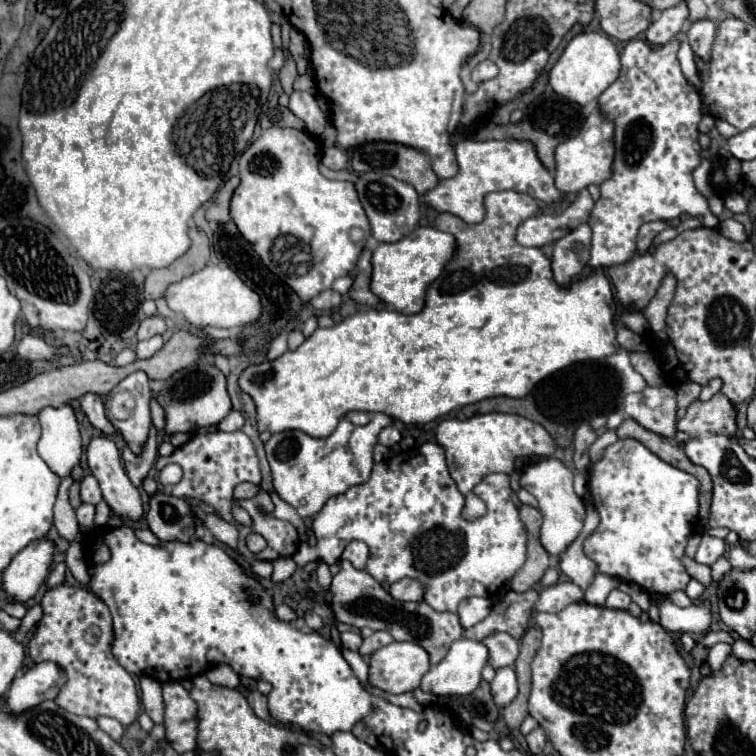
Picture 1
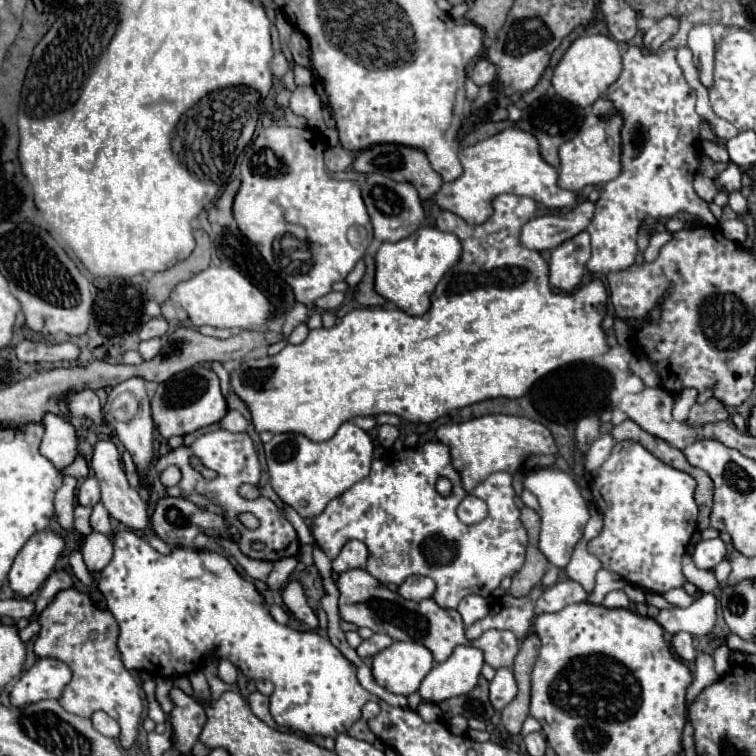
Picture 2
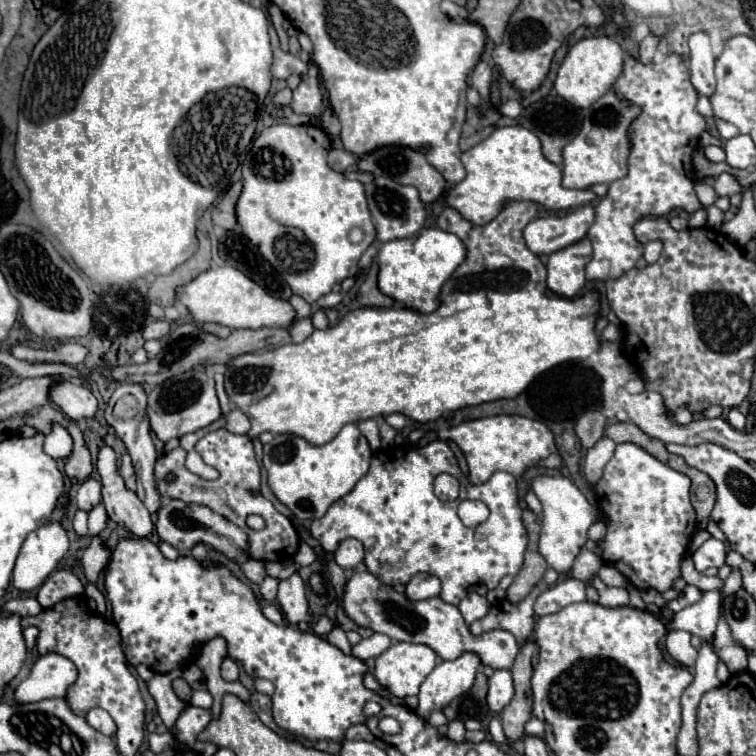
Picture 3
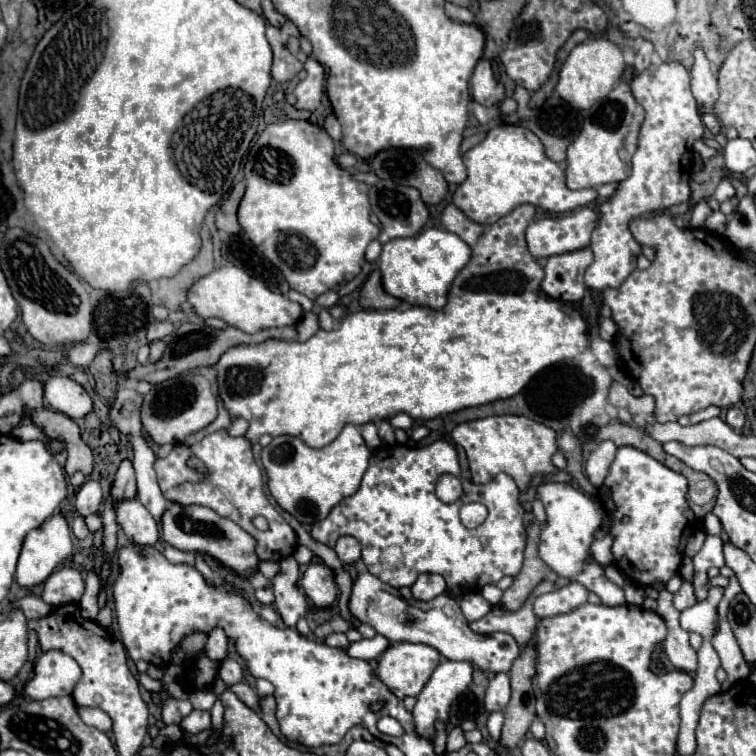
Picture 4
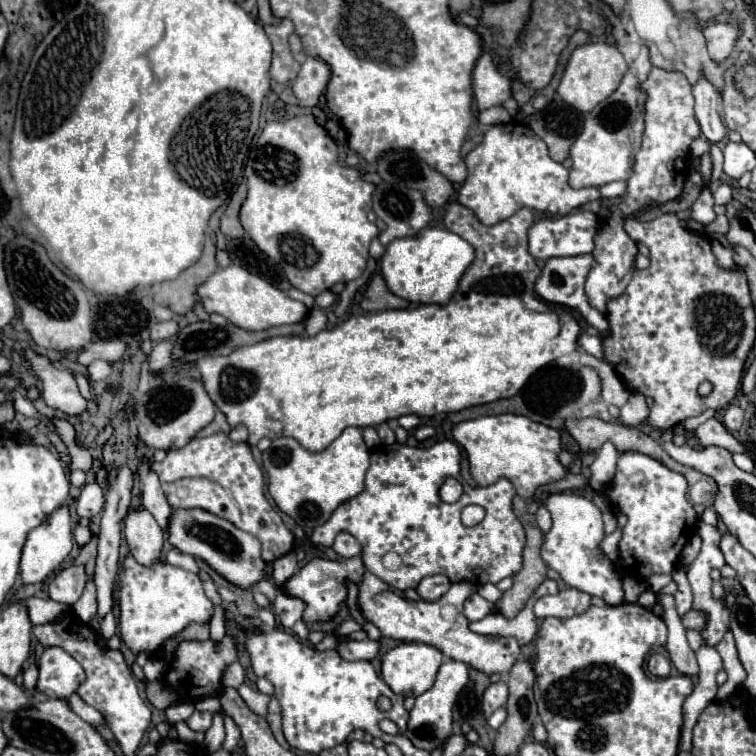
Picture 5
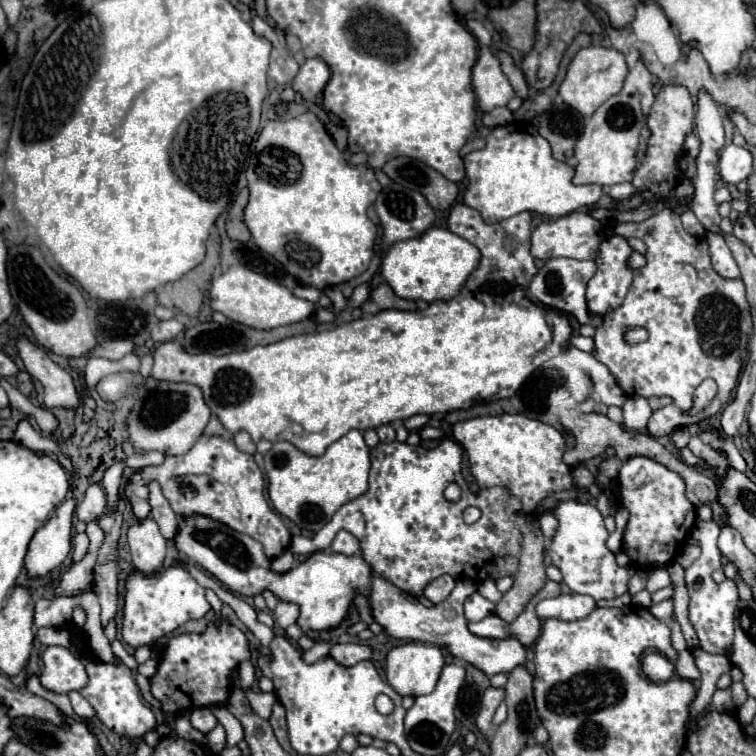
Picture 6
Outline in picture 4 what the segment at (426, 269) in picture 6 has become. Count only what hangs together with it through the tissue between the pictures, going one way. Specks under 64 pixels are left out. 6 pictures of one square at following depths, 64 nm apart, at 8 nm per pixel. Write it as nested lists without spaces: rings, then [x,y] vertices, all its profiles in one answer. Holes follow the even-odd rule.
[[[426,227],[420,234],[416,234],[414,238],[396,238],[390,240],[388,244],[382,246],[382,254],[378,258],[378,268],[382,272],[382,284],[384,290],[398,298],[404,300],[412,306],[424,306],[424,308],[432,308],[432,310],[440,310],[446,304],[446,292],[454,280],[454,276],[458,274],[458,270],[470,260],[470,246],[460,240],[456,234],[446,232],[440,227]]]

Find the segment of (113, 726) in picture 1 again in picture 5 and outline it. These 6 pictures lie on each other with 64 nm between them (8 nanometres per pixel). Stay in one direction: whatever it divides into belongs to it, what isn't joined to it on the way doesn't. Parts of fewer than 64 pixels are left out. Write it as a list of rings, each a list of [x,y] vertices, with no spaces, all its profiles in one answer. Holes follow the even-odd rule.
[[[72,694],[70,698],[70,706],[72,706],[72,710],[84,720],[84,722],[88,722],[88,724],[92,724],[92,726],[106,726],[106,720],[104,720],[104,716],[96,710],[96,708],[92,708],[92,706],[88,706],[86,702],[82,702],[80,700],[80,696],[78,694]]]

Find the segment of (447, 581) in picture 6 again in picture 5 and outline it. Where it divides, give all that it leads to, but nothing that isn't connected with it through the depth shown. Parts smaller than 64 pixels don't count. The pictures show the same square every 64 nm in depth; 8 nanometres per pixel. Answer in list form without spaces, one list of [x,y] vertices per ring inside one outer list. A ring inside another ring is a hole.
[[[436,574],[436,576],[426,576],[418,584],[416,592],[418,592],[420,598],[432,602],[432,600],[438,600],[444,592],[448,592],[448,588],[450,588],[450,580],[446,576],[442,576],[442,574]]]

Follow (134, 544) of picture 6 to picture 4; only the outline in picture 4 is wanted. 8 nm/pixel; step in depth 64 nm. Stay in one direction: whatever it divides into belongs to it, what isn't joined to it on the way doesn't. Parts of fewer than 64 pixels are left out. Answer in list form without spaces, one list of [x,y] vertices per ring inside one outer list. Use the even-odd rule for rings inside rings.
[[[138,498],[116,500],[112,502],[112,508],[116,508],[118,526],[134,544],[148,544],[148,546],[156,544],[160,536],[158,524],[152,518],[152,514],[140,504]]]

